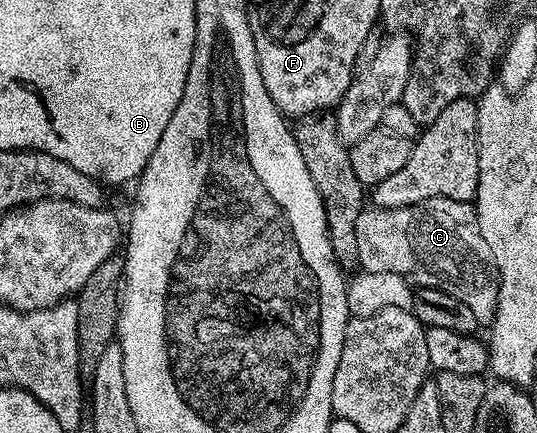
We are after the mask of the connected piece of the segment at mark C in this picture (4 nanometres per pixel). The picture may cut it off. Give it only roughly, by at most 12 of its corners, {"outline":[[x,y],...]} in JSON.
{"outline":[[469,200],[366,206],[361,271],[444,290],[489,325],[493,254]]}

